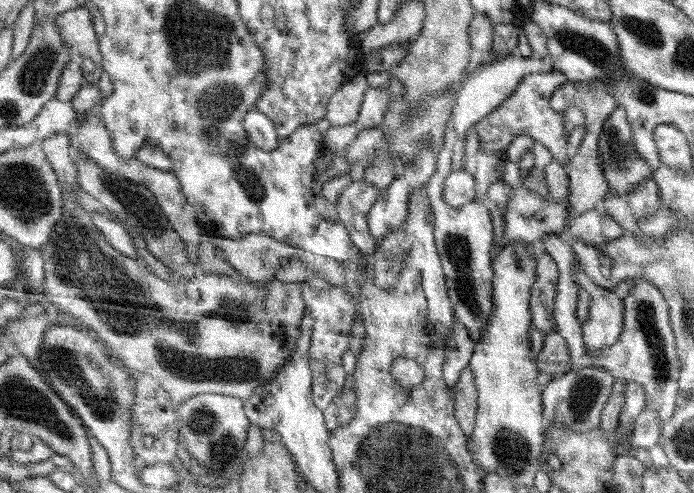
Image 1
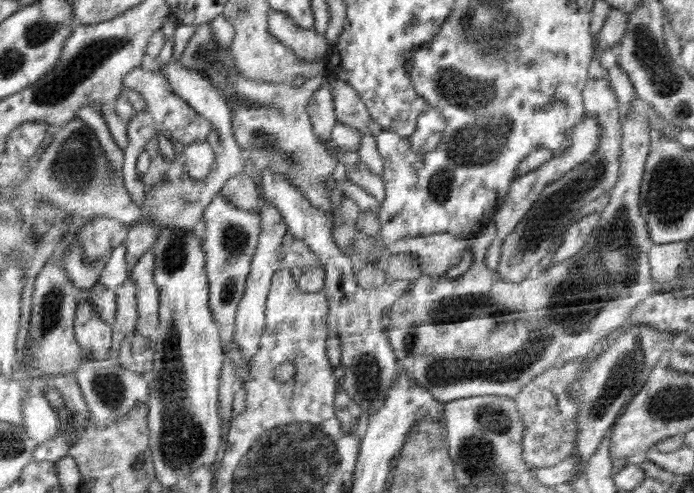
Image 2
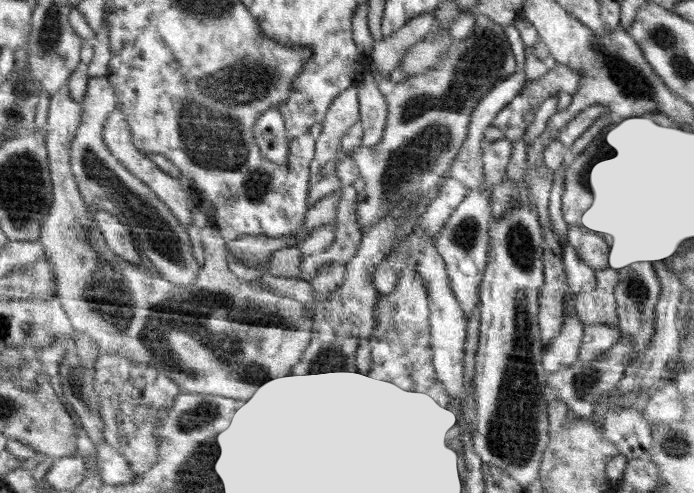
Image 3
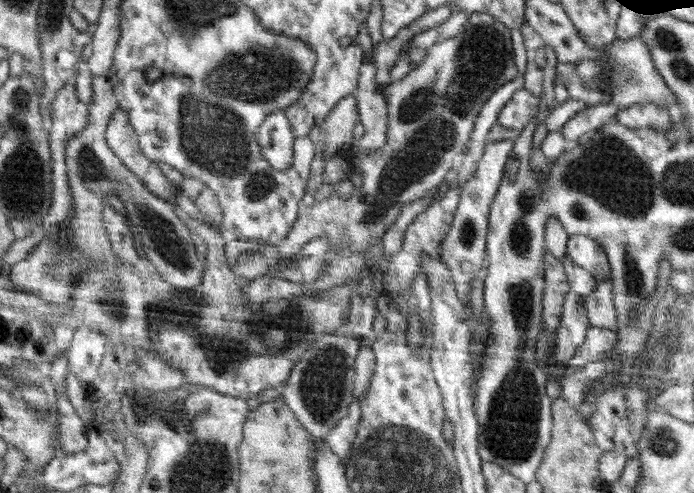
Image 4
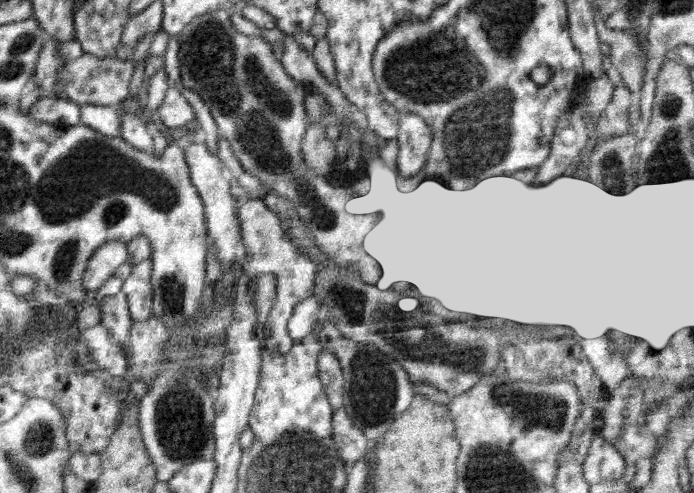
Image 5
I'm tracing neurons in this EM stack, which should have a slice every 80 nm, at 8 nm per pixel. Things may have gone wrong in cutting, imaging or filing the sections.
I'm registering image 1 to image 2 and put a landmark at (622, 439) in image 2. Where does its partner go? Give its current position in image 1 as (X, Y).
(71, 439)

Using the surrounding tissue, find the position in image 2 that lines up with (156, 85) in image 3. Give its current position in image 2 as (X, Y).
(537, 85)

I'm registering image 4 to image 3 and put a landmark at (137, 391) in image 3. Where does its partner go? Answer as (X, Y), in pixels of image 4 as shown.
(137, 391)

